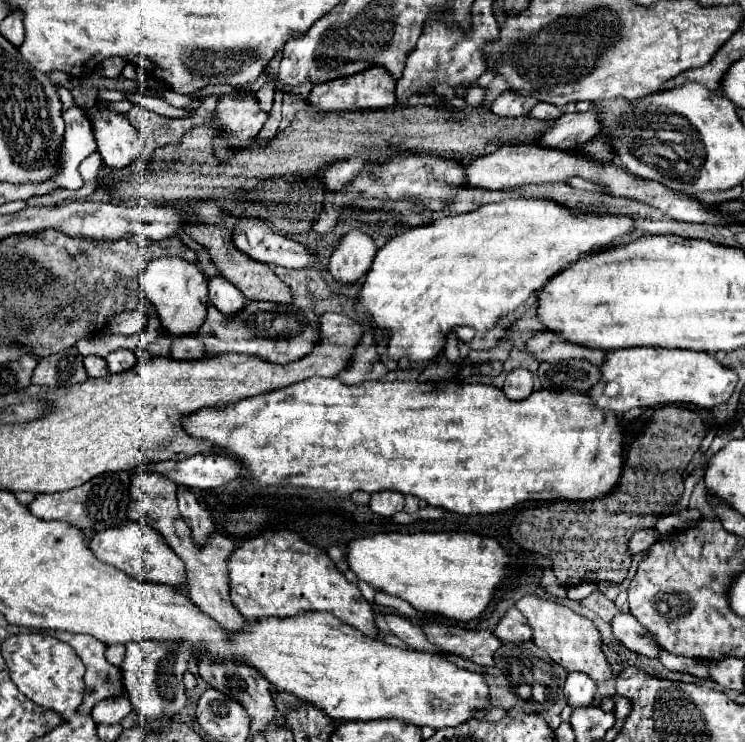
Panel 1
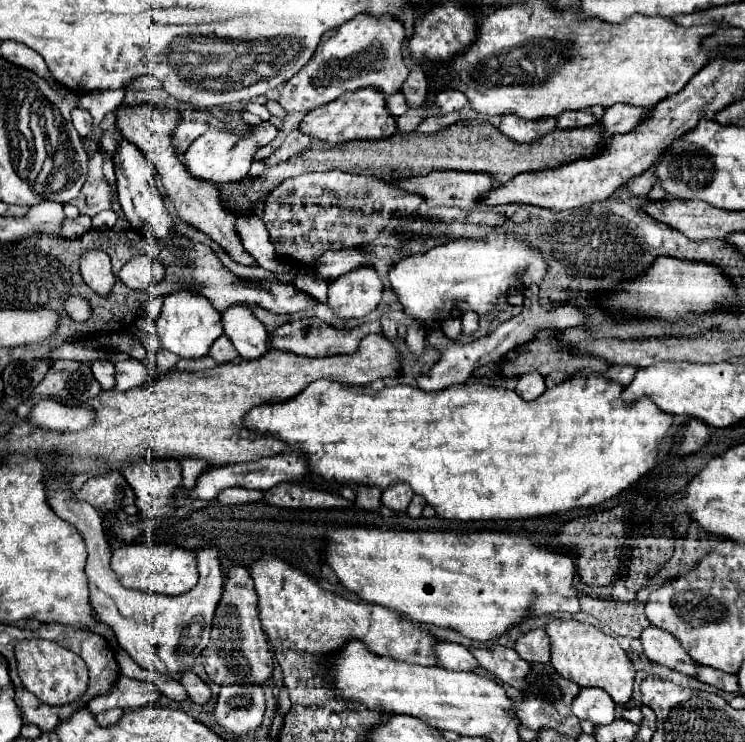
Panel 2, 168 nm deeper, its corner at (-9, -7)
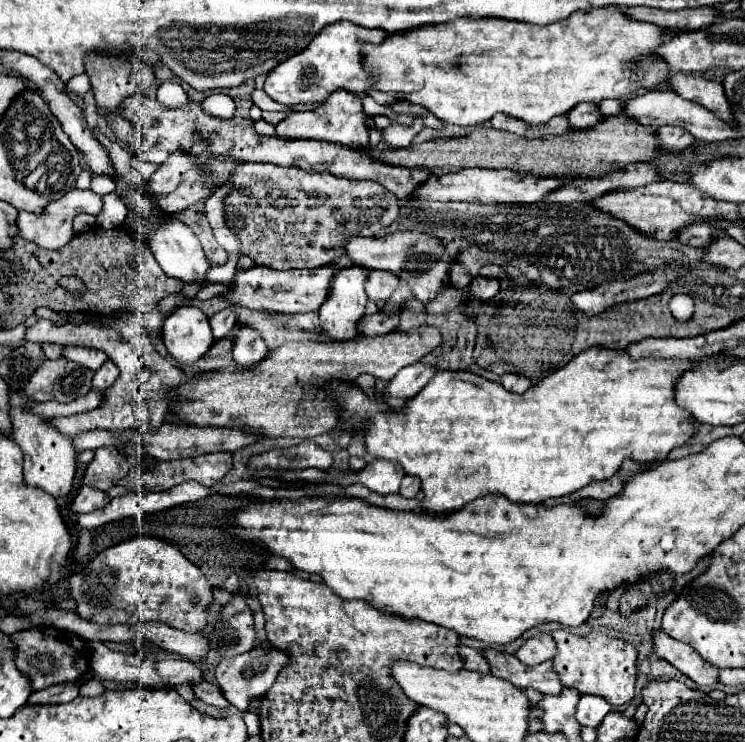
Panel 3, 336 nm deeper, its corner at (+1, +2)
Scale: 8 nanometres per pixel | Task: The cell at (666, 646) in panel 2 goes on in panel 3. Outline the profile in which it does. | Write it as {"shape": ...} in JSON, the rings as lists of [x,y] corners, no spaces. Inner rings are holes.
{"shape":[[[663,630],[653,634],[653,652],[667,660],[669,664],[673,664],[679,672],[689,676],[699,686],[717,684],[719,670],[713,668],[713,664],[705,662],[701,656],[697,656],[697,652],[689,644],[673,640]]]}

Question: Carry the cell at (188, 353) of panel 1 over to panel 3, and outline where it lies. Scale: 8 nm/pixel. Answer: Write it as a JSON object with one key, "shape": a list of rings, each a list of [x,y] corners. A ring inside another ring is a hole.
{"shape":[[[225,308],[225,310],[217,312],[217,314],[211,318],[213,336],[215,336],[217,340],[225,338],[225,336],[227,336],[227,332],[231,332],[235,324],[237,324],[237,314],[235,314],[231,308]]]}

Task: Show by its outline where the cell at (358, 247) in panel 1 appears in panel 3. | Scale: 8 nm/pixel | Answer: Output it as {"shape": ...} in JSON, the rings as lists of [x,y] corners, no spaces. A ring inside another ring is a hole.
{"shape":[[[361,266],[339,270],[331,280],[331,290],[319,308],[321,330],[335,340],[349,340],[357,334],[357,320],[363,316],[369,272]]]}

